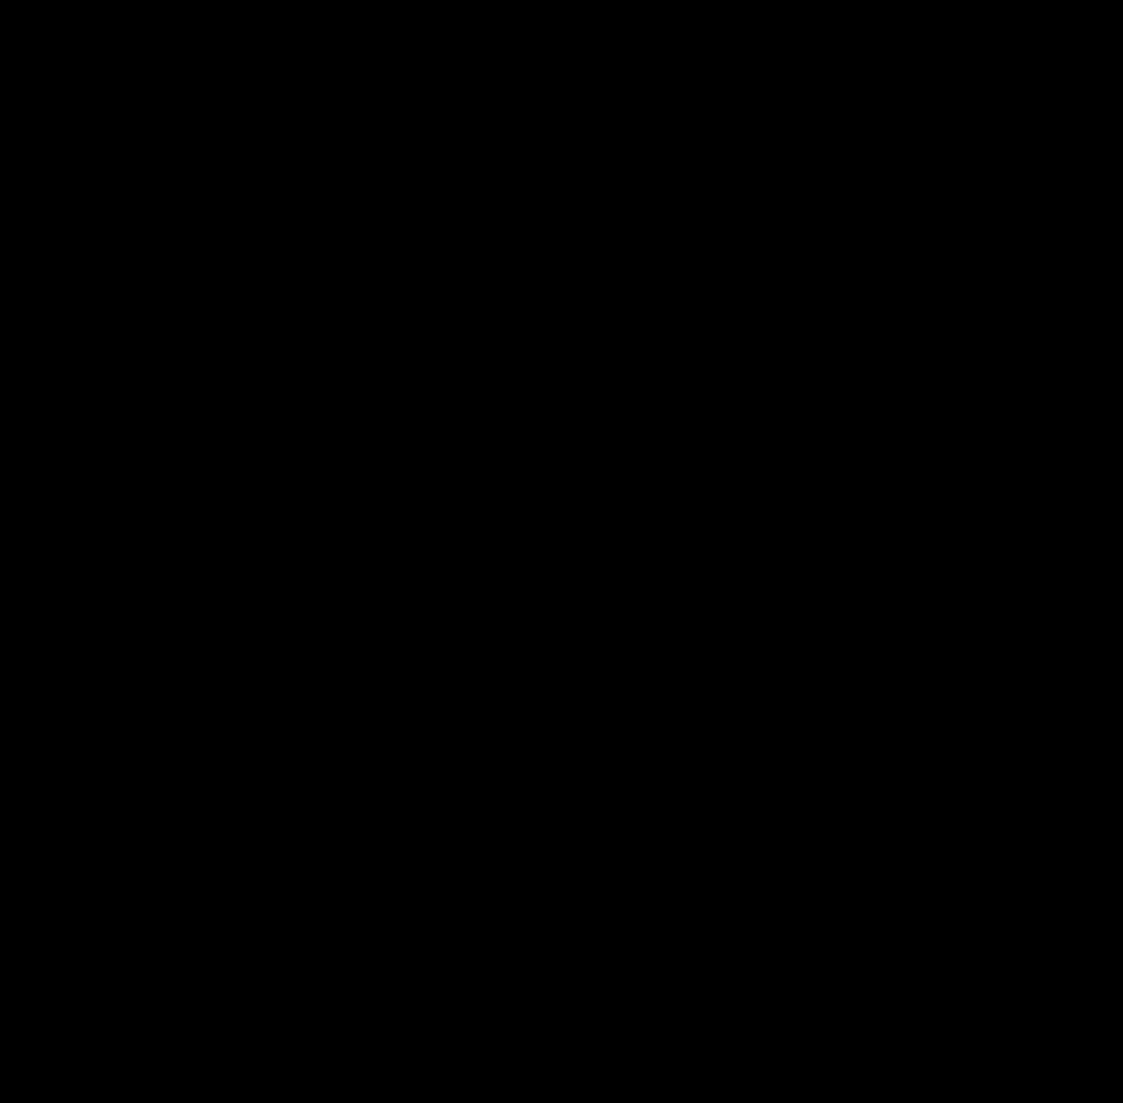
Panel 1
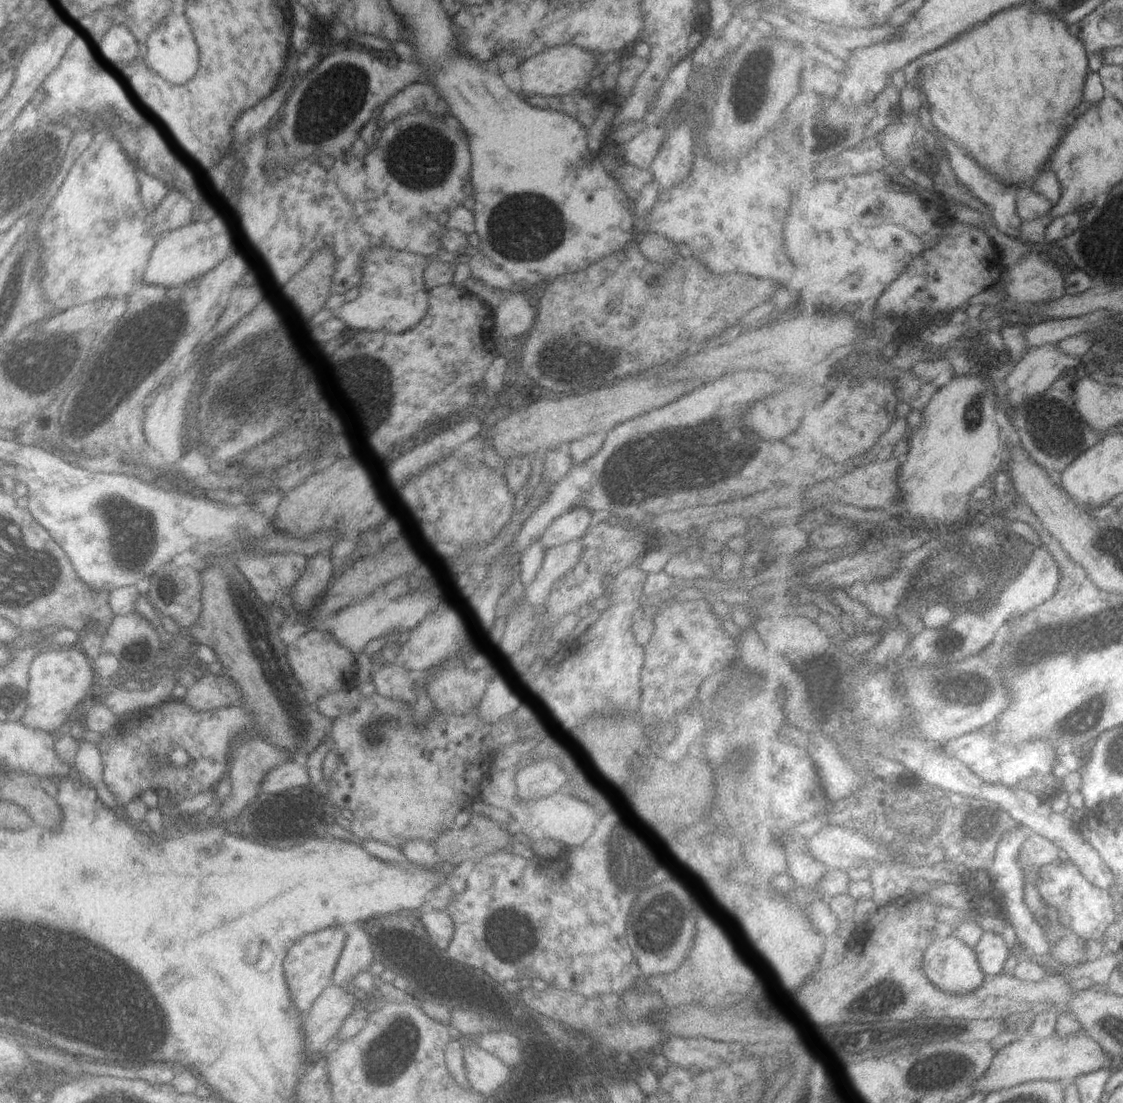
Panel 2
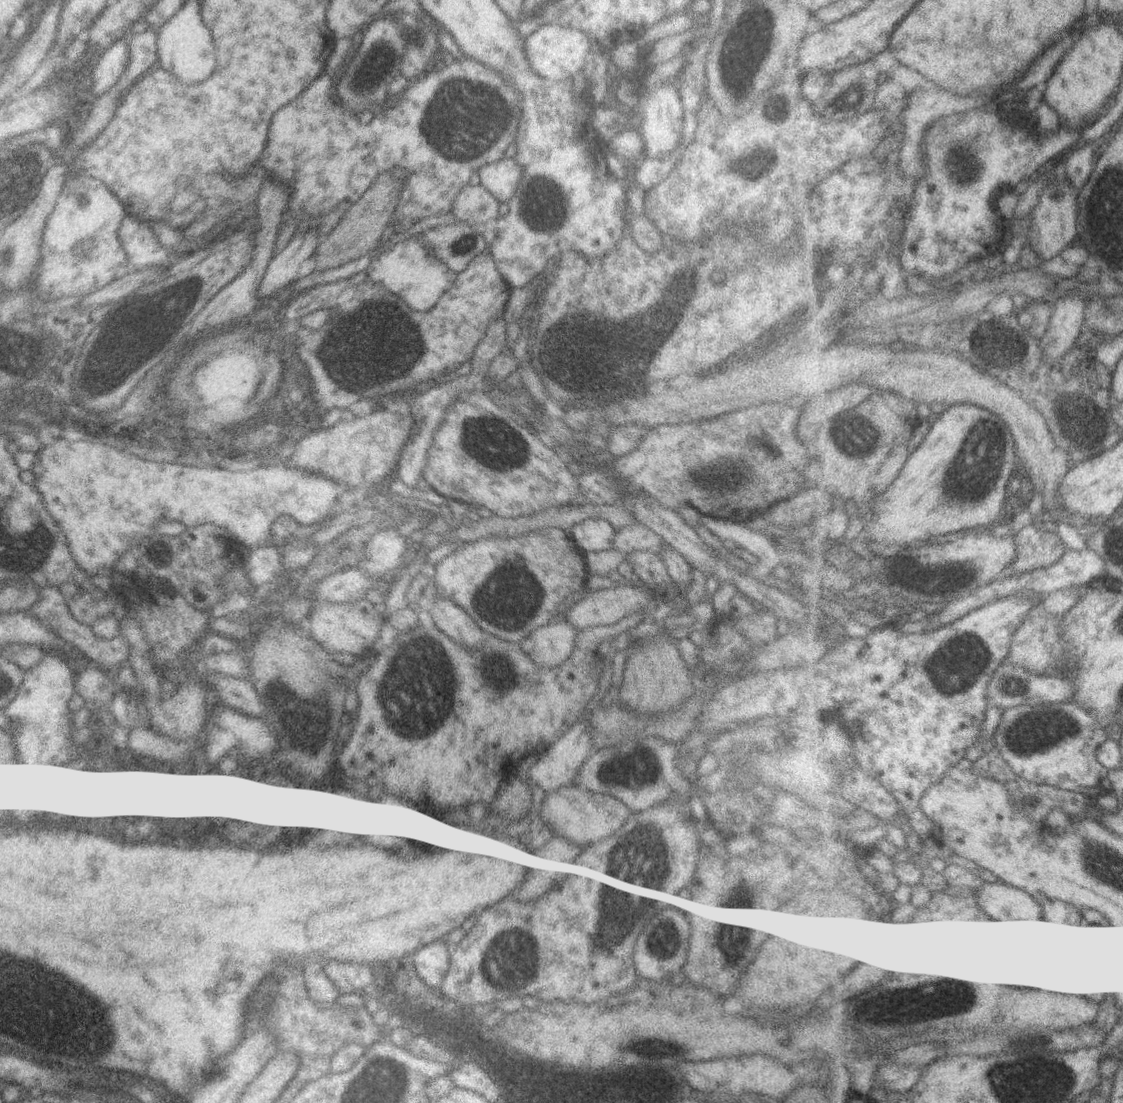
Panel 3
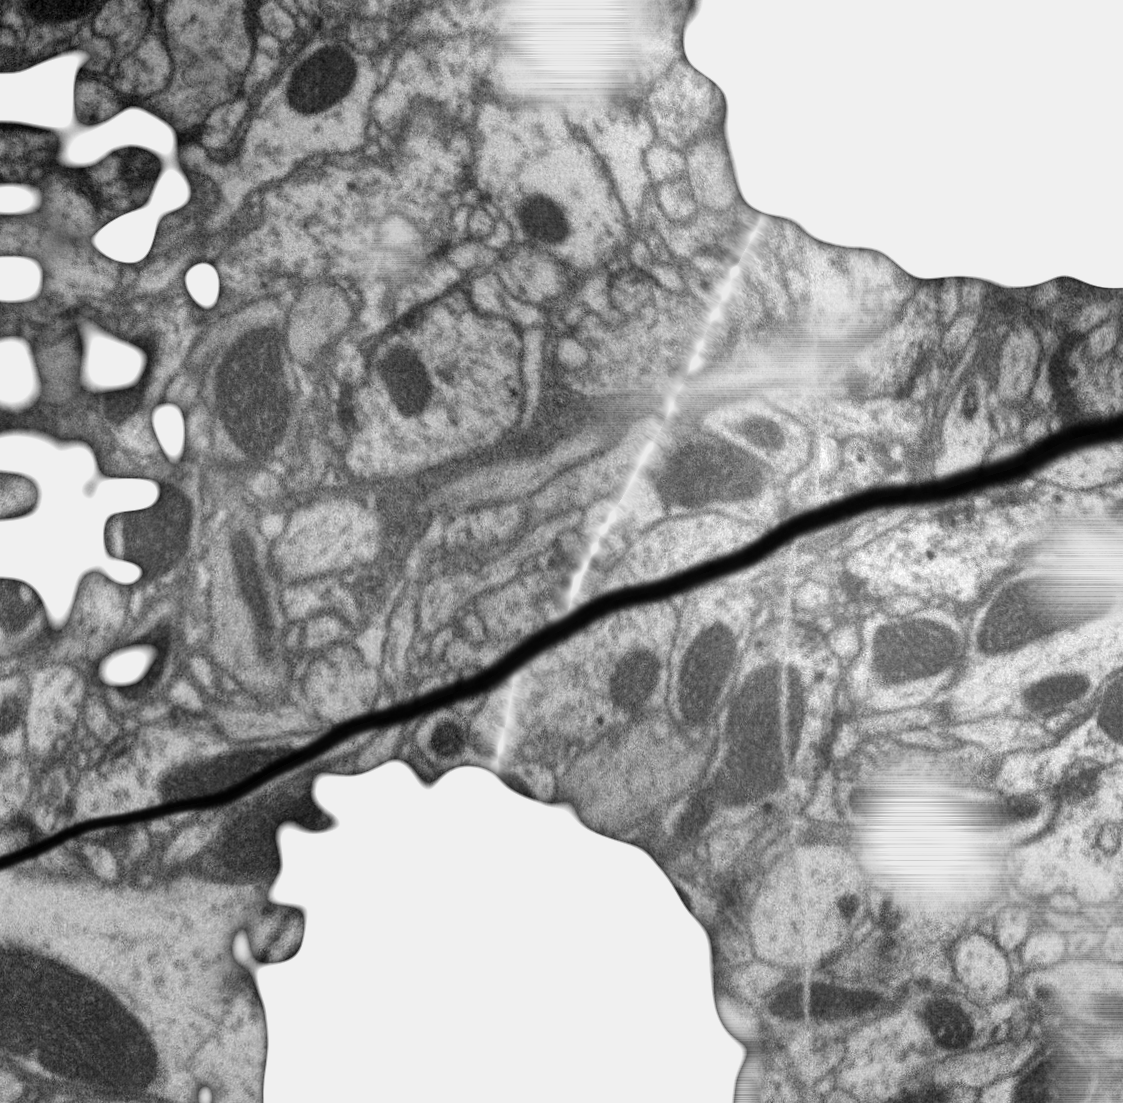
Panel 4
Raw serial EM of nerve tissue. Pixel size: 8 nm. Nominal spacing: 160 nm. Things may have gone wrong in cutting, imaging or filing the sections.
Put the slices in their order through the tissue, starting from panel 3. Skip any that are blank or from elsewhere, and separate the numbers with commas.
3, 2, 4

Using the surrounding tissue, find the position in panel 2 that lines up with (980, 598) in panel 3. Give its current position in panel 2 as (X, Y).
(961, 598)

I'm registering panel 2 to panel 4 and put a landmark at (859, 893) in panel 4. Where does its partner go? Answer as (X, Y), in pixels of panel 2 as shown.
(829, 932)

